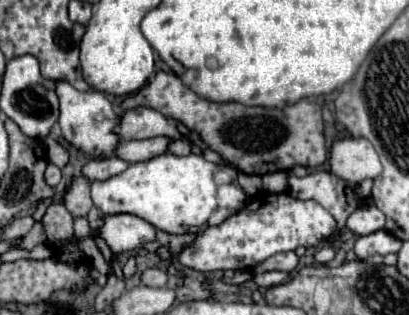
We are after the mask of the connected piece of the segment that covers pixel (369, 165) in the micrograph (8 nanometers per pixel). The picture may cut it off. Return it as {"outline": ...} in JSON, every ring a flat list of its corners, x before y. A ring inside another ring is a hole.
{"outline":[[340,138,330,146,330,172,346,182,358,184,366,178,376,178,382,172,382,164,374,146,366,138]]}

